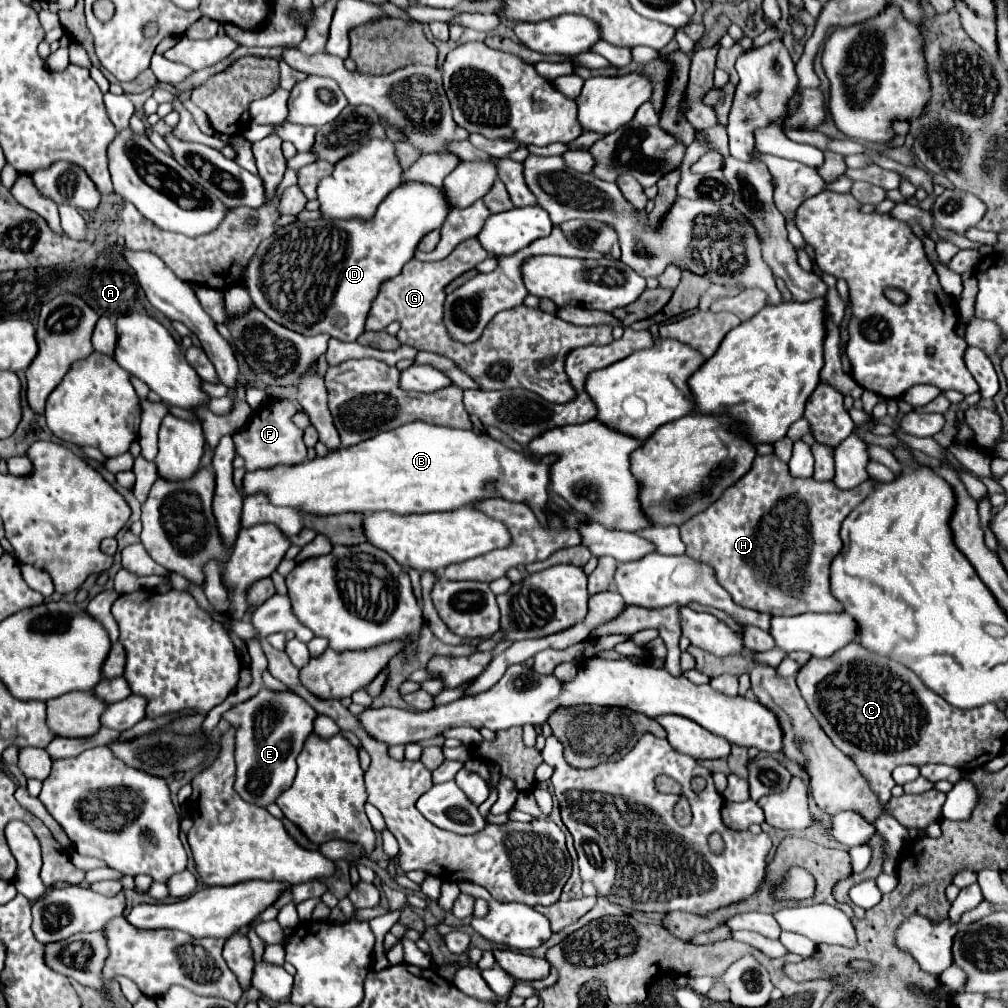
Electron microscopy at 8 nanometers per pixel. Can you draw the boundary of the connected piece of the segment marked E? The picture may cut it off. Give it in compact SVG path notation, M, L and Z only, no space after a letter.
M262 688L254 698L236 704L224 718L236 728L236 792L252 804L266 808L296 776L296 756L314 732L316 710L292 690L272 692Z

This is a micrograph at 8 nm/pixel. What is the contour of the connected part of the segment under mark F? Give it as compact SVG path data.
M274 396L268 406L264 406L262 410L254 412L250 418L250 424L240 430L238 434L234 434L234 444L236 444L236 452L244 458L246 462L246 470L268 470L268 468L276 468L280 464L284 466L292 466L292 464L300 464L306 460L306 446L302 442L302 430L292 422L292 416L296 414L296 406L290 402L288 396Z

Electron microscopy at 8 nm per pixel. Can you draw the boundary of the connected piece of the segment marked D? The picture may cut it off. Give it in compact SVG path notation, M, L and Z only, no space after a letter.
M402 182L394 188L378 206L372 220L306 220L278 228L266 238L246 268L244 288L248 290L254 306L262 310L276 324L296 330L304 336L330 334L342 342L354 342L364 332L364 320L376 298L380 284L396 274L412 258L412 250L424 234L440 228L448 212L450 202L444 190L424 182Z

